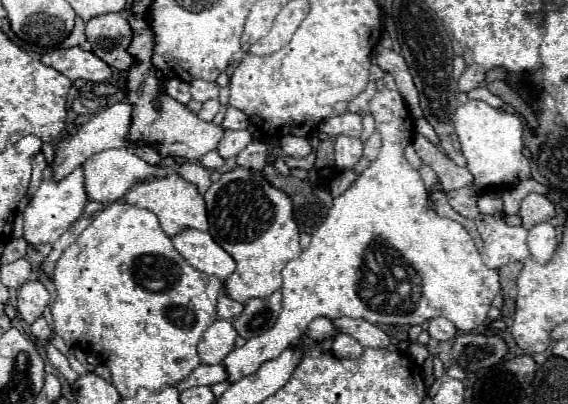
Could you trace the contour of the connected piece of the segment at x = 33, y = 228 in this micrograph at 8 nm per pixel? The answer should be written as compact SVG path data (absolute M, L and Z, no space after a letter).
M50 166L44 170L44 178L36 194L30 198L28 208L24 210L24 240L32 246L38 244L54 244L66 230L76 222L76 218L82 216L86 204L86 192L84 192L84 172L82 168L76 168L72 174L68 174L64 180L54 182Z

